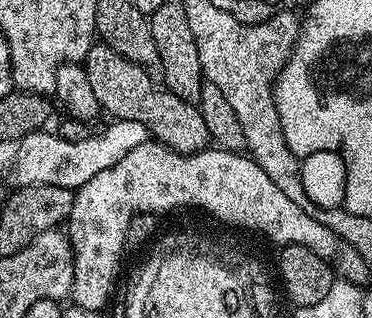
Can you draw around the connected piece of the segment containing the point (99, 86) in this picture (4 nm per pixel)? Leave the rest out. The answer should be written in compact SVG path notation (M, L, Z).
M103 43L93 44L88 56L82 62L90 88L98 98L101 110L117 121L133 121L147 127L149 134L167 149L176 153L196 153L207 149L210 138L206 122L199 108L193 102L178 99L163 84L150 79L150 75L138 63L130 63L118 51Z

